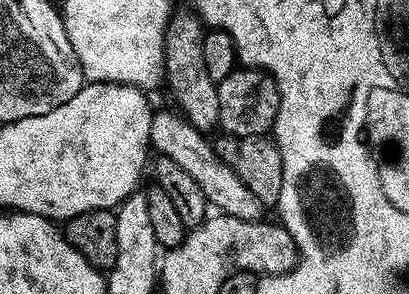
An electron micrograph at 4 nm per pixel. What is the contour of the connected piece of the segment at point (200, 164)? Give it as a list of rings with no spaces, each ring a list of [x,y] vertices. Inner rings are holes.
[[[156,111],[151,117],[149,138],[151,148],[157,150],[159,156],[177,162],[177,166],[192,176],[197,186],[201,186],[212,209],[242,220],[257,220],[264,215],[265,205],[257,199],[253,190],[249,190],[249,186],[245,186],[245,182],[241,182],[234,170],[216,154],[214,143],[204,133],[198,132],[178,111]]]

